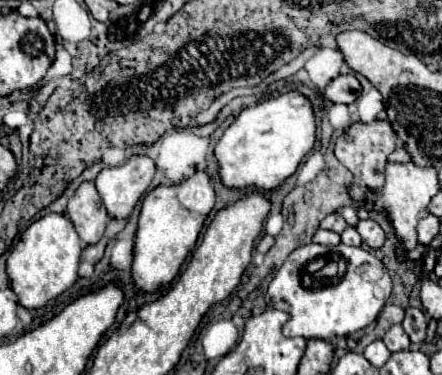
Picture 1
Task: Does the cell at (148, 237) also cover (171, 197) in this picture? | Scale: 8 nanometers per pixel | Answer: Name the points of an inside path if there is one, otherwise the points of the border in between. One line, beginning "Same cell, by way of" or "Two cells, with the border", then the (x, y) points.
Same cell, by way of (158, 219)

